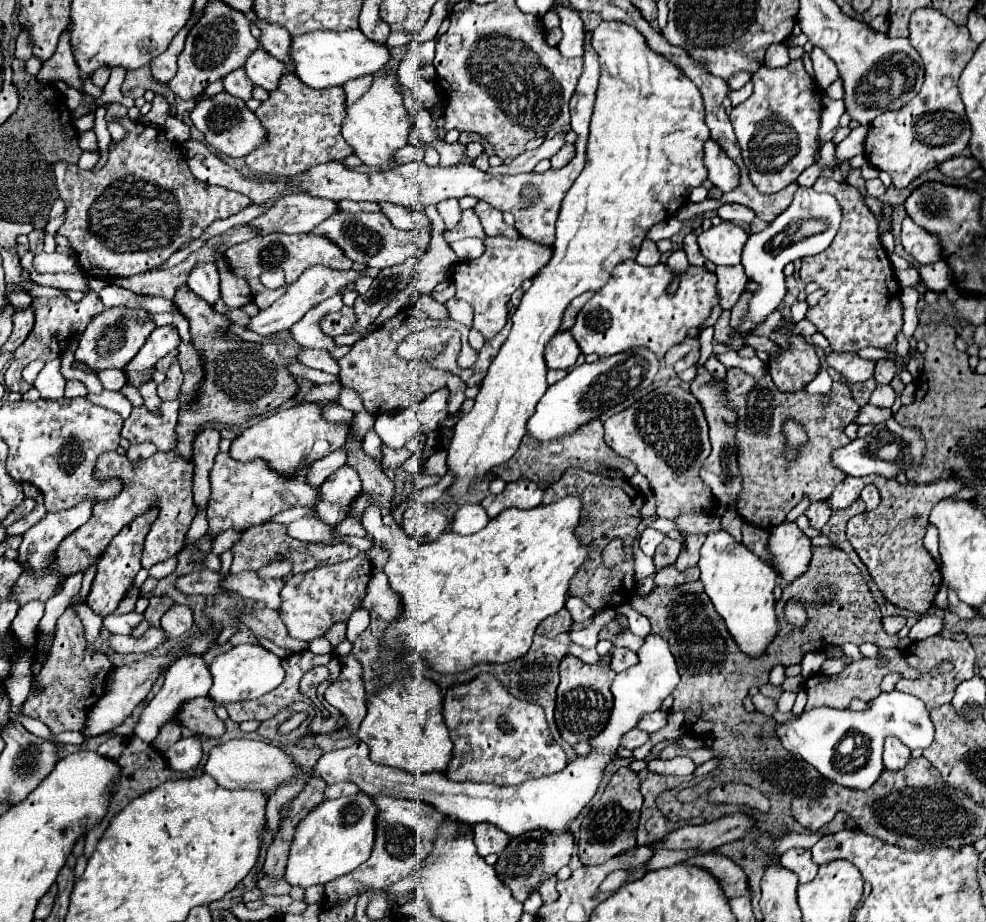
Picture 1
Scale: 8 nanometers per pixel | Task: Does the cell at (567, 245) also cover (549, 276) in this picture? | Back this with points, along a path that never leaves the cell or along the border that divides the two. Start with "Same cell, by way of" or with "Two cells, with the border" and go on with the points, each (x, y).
Same cell, by way of (557, 259)

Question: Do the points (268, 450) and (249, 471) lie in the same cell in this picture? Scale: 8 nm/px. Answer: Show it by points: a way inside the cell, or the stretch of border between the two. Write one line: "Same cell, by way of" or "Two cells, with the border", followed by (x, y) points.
Two cells, with the border (229, 453), (236, 461), (250, 462), (255, 461), (257, 458), (262, 458), (268, 462), (272, 469), (289, 476), (298, 473), (306, 464), (312, 463)

